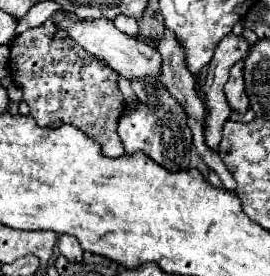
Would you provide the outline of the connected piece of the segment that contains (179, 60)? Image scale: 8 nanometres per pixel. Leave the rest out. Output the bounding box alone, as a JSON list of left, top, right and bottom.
[157,30,205,122]

